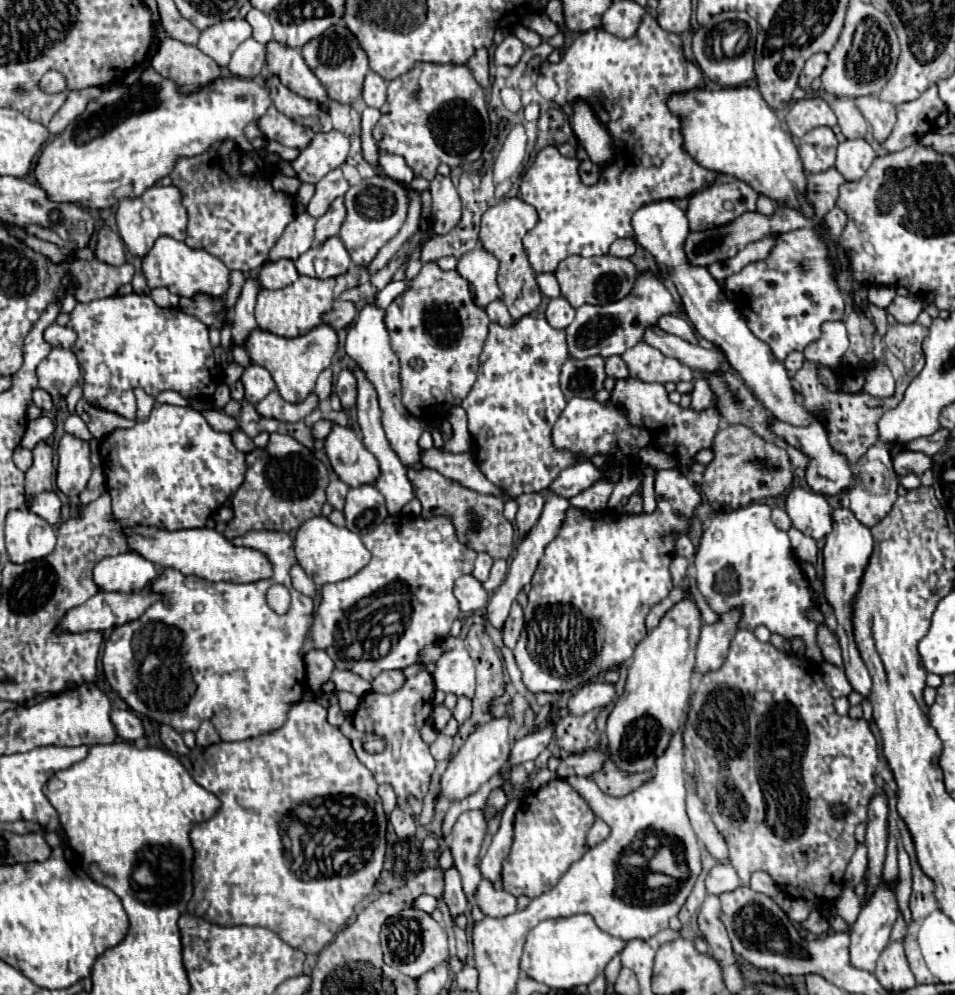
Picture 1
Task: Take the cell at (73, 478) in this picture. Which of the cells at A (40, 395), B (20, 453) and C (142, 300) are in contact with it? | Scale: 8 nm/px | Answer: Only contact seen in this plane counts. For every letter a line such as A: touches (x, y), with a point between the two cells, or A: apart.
A: apart
B: apart
C: apart

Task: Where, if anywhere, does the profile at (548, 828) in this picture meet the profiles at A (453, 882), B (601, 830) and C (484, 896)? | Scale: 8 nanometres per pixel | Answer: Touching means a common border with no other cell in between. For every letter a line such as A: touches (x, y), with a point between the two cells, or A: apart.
A: apart
B: touches (587, 833)
C: touches (510, 893)

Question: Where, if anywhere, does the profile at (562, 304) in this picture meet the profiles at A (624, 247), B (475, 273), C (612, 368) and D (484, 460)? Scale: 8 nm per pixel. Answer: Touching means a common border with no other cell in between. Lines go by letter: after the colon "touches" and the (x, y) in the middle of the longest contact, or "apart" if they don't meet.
A: apart
B: apart
C: apart
D: touches (551, 325)

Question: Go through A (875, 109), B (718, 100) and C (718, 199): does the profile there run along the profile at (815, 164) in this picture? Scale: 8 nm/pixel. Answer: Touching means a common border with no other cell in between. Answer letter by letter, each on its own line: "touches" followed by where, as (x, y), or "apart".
A: apart
B: touches (801, 157)
C: apart

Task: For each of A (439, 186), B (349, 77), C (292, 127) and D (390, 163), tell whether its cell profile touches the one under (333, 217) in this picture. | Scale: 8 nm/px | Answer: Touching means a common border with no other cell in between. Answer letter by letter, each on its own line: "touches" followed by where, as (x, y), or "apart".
A: apart
B: apart
C: apart
D: apart

